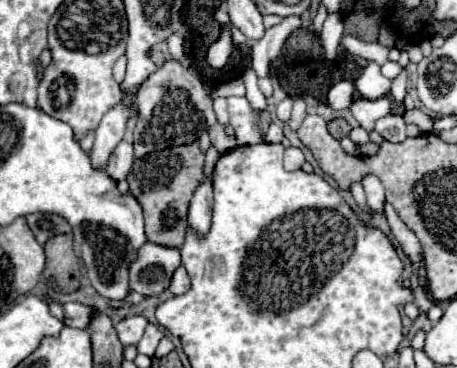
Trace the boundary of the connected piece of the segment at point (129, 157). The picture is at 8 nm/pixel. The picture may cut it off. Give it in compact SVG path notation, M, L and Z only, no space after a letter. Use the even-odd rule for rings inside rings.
M120 141L118 147L114 149L110 161L108 161L108 167L106 167L106 173L112 181L122 181L126 179L128 171L132 169L132 161L134 161L134 153L132 153L132 143L126 143L126 141Z

